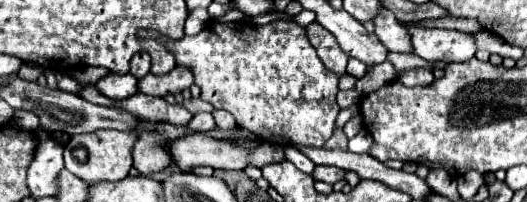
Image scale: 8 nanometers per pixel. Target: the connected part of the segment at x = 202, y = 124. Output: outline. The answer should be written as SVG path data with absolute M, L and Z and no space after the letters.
M196 113L186 127L190 127L192 131L202 131L204 133L204 131L214 129L216 121L214 121L212 113Z

